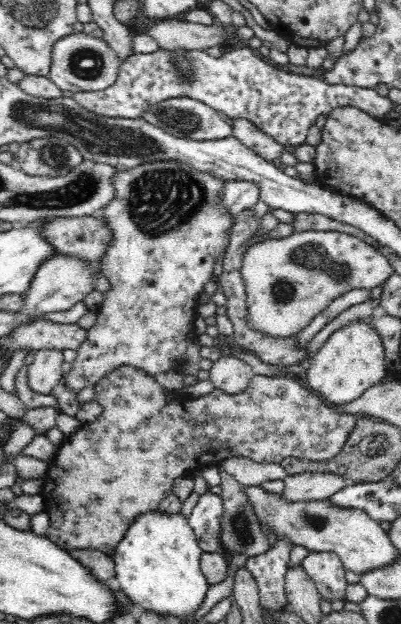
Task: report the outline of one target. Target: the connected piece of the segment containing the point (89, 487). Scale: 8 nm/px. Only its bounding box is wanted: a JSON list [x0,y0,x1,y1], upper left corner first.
[41,365,357,557]

